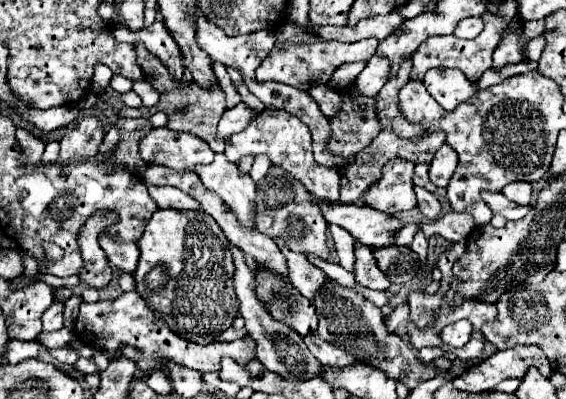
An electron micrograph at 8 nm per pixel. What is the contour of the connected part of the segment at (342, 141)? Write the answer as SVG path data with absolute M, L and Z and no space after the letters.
M353 83L349 87L337 89L337 93L343 101L339 113L329 119L331 137L327 141L327 147L333 155L353 157L381 131L375 97L361 95Z

